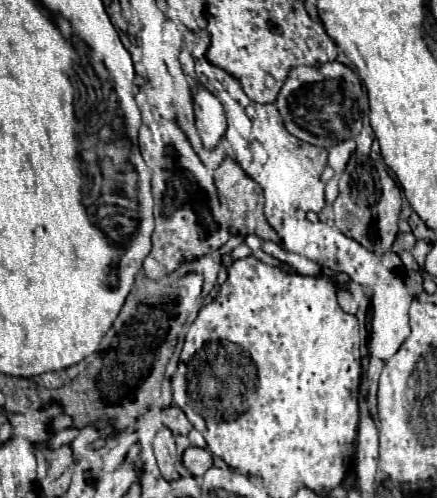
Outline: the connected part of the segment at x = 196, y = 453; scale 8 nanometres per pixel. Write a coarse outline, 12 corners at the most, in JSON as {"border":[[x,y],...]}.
{"border":[[203,447],[183,453],[183,465],[195,477],[213,467],[213,457]]}

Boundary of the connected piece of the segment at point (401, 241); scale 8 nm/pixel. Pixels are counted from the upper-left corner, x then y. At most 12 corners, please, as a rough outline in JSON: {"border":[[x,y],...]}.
{"border":[[399,233],[391,251],[411,251],[415,239],[411,233]]}

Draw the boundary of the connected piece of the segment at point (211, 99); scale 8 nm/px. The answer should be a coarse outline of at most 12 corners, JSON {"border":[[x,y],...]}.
{"border":[[195,87],[195,119],[203,147],[227,129],[221,101]]}

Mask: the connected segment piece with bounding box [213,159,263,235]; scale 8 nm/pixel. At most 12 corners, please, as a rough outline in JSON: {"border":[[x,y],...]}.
{"border":[[225,159],[213,173],[233,227],[255,233],[263,191],[237,163]]}

